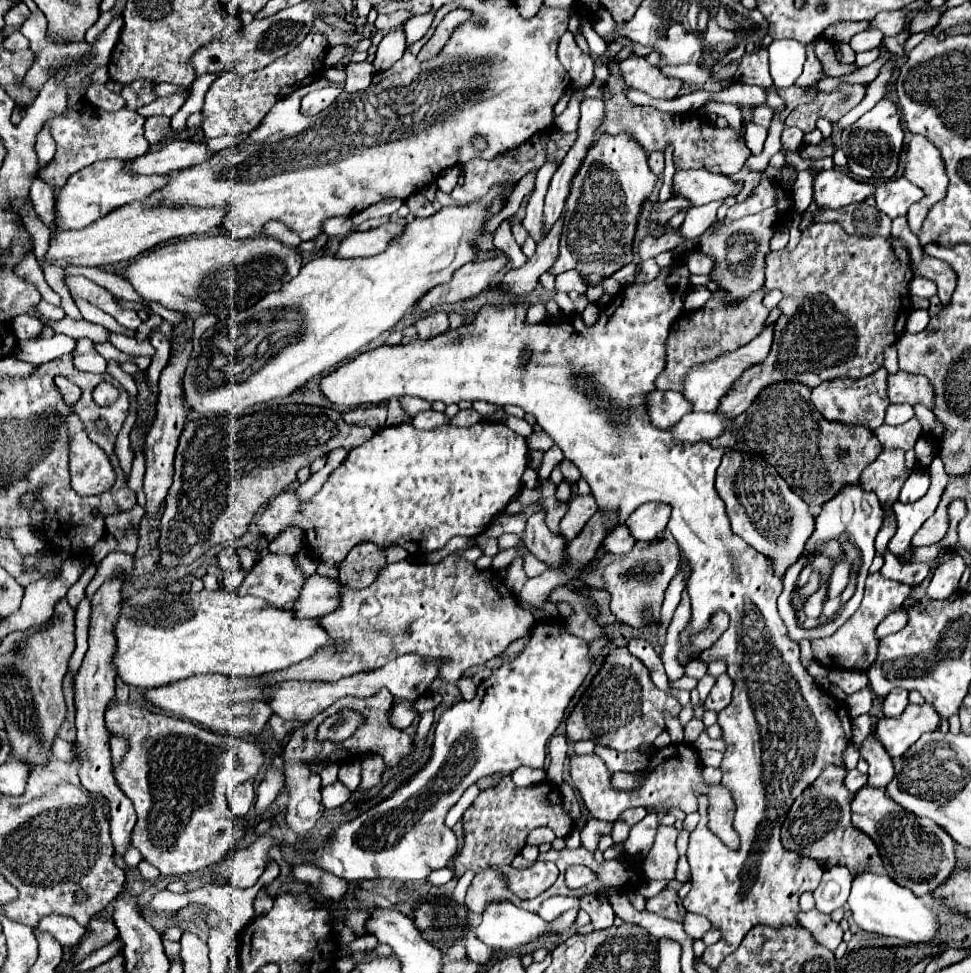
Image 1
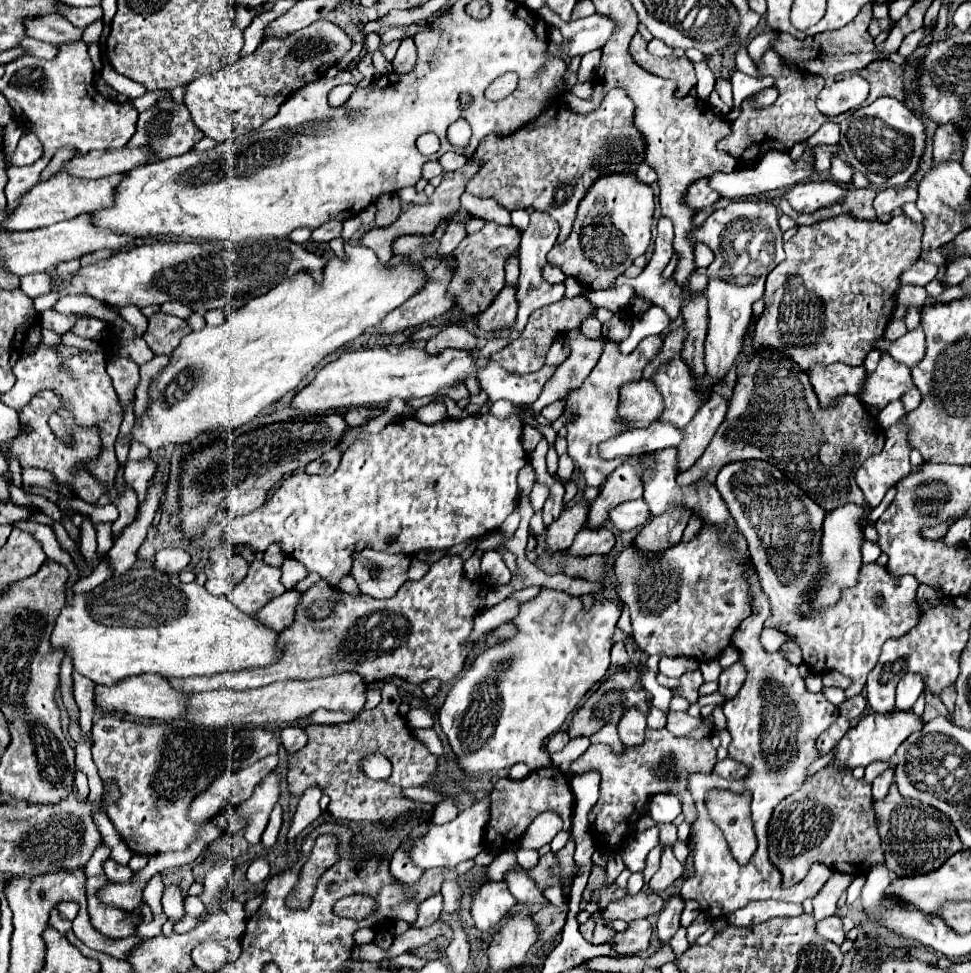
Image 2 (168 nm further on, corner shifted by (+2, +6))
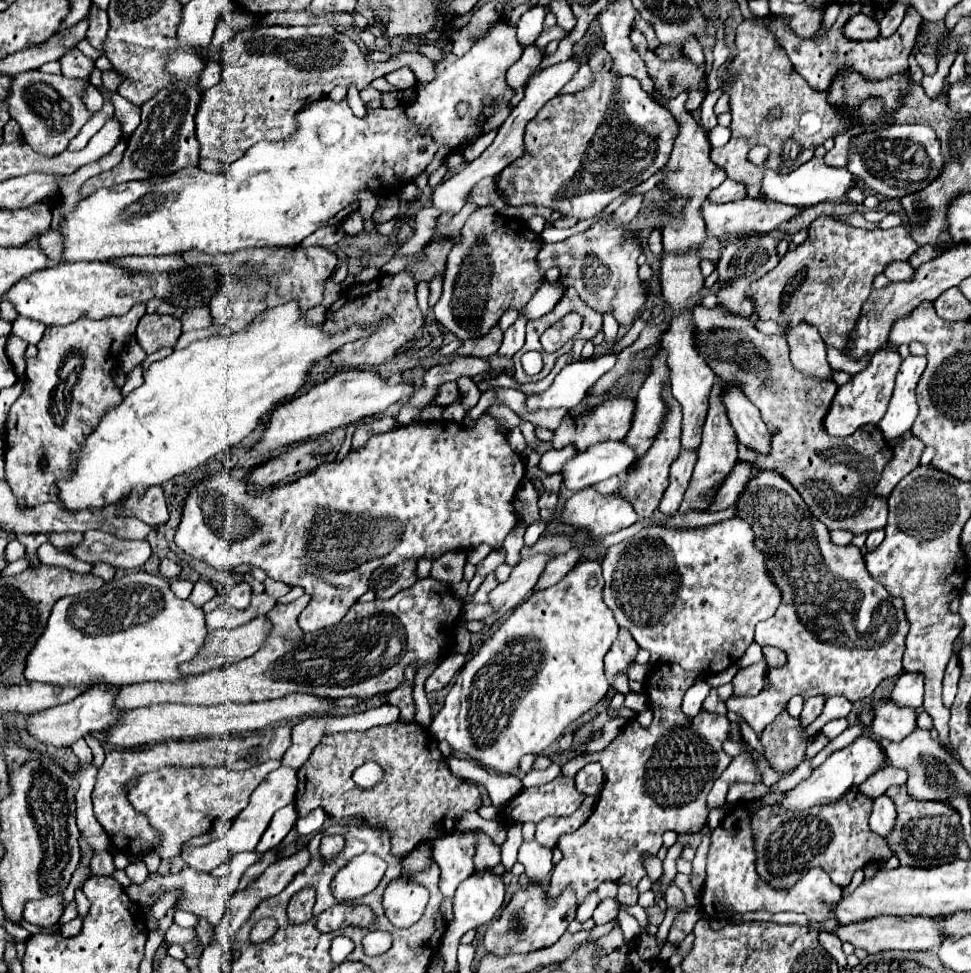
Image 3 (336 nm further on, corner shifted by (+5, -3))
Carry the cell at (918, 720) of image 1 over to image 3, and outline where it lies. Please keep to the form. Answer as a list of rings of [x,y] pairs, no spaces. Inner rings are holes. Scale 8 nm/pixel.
[[[861,735],[851,745],[847,745],[845,749],[835,751],[831,757],[825,759],[825,763],[821,763],[817,769],[813,769],[811,777],[801,781],[783,799],[783,805],[787,809],[807,809],[807,807],[813,807],[813,805],[835,803],[837,799],[841,799],[851,789],[851,785],[861,785],[869,775],[879,771],[885,765],[885,761],[887,759],[885,759],[883,747],[875,739],[871,739],[869,735]]]

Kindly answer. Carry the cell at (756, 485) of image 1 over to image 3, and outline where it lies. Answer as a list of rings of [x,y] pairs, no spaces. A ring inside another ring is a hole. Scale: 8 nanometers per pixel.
[[[761,471],[751,477],[739,495],[737,517],[747,521],[755,533],[755,547],[765,555],[765,571],[769,579],[781,591],[781,607],[767,621],[761,621],[755,627],[755,641],[759,645],[773,645],[787,653],[787,665],[781,669],[771,669],[771,687],[761,691],[755,697],[731,697],[725,701],[727,709],[741,715],[759,735],[787,705],[793,695],[813,697],[813,695],[841,695],[851,703],[869,697],[875,687],[887,679],[901,673],[901,657],[905,649],[905,637],[909,633],[909,619],[901,599],[889,595],[885,587],[871,579],[865,559],[859,547],[855,545],[835,545],[831,543],[829,529],[813,517],[801,495],[777,473]],[[815,579],[835,579],[829,585],[823,585],[815,591]]]

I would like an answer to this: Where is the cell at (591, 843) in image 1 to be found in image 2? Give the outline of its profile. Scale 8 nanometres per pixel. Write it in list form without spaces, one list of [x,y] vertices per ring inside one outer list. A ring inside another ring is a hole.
[[[592,866],[592,874],[590,874],[590,880],[588,880],[588,890],[598,890],[602,884],[604,884],[604,878],[606,878],[606,870],[602,866]]]

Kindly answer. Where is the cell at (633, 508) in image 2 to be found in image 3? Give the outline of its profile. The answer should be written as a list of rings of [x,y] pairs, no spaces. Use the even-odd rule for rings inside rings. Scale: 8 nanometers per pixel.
[[[593,487],[577,491],[565,505],[561,519],[573,527],[585,527],[593,535],[609,535],[639,521],[627,499],[599,495]]]

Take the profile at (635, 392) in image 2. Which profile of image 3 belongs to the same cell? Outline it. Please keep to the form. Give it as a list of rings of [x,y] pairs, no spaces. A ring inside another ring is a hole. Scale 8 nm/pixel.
[[[615,397],[607,399],[599,407],[595,407],[587,417],[579,419],[577,423],[571,423],[567,417],[561,421],[559,429],[555,429],[553,447],[563,449],[565,445],[575,445],[577,451],[585,451],[587,447],[599,443],[599,441],[623,441],[633,425],[633,411],[635,411],[635,399],[631,397]]]

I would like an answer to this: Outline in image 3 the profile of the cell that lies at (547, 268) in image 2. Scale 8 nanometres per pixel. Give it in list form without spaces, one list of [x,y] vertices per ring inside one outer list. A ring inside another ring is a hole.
[[[481,207],[463,225],[461,239],[447,259],[441,299],[433,307],[435,319],[459,339],[485,335],[507,307],[525,307],[545,283],[535,259],[543,241],[527,225],[517,223],[525,221],[497,215],[493,207]]]

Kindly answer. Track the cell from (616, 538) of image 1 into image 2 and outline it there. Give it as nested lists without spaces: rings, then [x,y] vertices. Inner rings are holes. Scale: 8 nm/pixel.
[[[582,528],[572,546],[568,548],[570,556],[592,556],[592,554],[608,554],[614,546],[614,534],[608,528],[596,528],[596,530],[588,530]]]

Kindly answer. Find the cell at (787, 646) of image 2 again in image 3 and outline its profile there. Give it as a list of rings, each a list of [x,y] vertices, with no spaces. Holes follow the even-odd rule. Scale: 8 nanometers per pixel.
[[[765,646],[763,647],[763,653],[764,657],[767,660],[770,668],[779,668],[786,664],[787,662],[787,656],[786,654],[772,646]]]

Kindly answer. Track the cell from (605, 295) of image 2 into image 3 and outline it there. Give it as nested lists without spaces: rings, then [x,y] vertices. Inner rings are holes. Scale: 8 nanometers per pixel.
[[[605,313],[603,315],[603,331],[605,331],[605,341],[607,343],[613,343],[617,339],[617,329],[619,329],[617,319],[613,319],[613,315]]]

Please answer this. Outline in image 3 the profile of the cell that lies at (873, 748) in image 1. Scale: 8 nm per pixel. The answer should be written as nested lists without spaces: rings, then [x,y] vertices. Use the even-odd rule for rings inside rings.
[[[881,795],[873,801],[873,811],[871,811],[871,829],[877,835],[887,835],[895,823],[895,805],[887,795]]]

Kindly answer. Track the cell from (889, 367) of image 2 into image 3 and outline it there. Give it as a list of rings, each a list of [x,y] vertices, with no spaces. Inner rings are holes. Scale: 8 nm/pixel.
[[[887,341],[887,345],[881,347],[881,351],[877,351],[877,355],[873,355],[871,363],[861,373],[857,373],[849,383],[839,387],[839,391],[829,407],[829,413],[825,417],[825,429],[829,431],[829,435],[847,437],[847,435],[855,433],[857,427],[861,427],[861,425],[869,425],[869,423],[877,425],[883,419],[885,407],[893,395],[895,375],[899,371],[899,365],[901,365],[901,355]]]

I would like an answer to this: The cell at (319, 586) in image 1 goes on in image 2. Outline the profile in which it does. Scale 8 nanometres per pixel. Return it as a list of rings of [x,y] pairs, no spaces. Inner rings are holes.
[[[286,590],[282,596],[272,598],[266,606],[262,606],[262,610],[258,610],[254,614],[254,618],[256,618],[256,622],[260,622],[266,628],[270,628],[274,632],[282,632],[294,620],[296,600],[300,600],[300,592]]]

